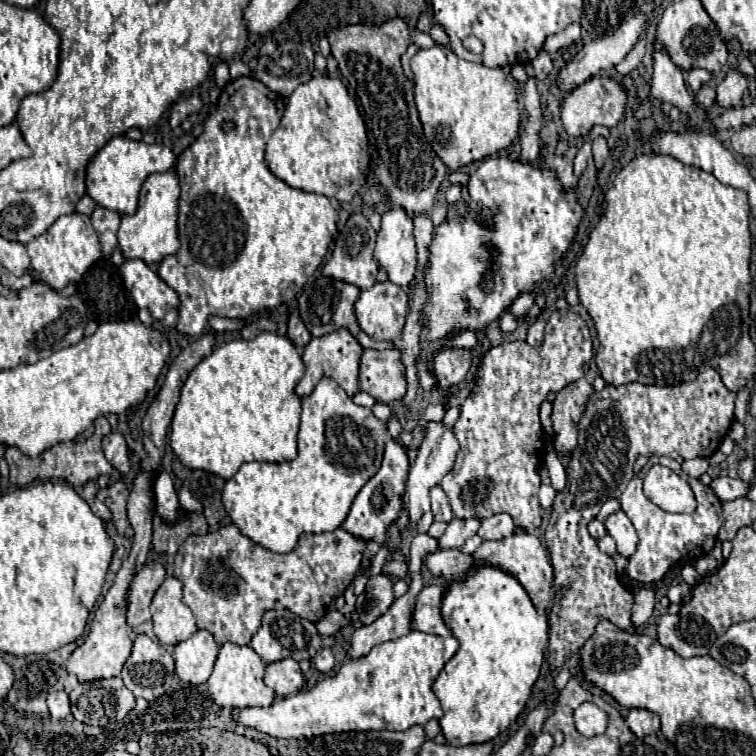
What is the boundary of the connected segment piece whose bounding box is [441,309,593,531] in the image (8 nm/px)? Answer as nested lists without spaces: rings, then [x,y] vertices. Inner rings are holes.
[[[555,311],[545,327],[545,341],[541,347],[531,347],[527,341],[503,343],[487,351],[479,359],[475,389],[461,403],[461,413],[453,425],[453,433],[459,441],[459,453],[453,469],[443,477],[441,487],[451,501],[453,515],[459,519],[487,519],[495,513],[509,513],[517,527],[533,531],[541,525],[541,505],[537,501],[539,491],[539,463],[541,463],[541,423],[539,407],[547,399],[549,391],[561,391],[567,383],[573,383],[589,371],[593,357],[591,333],[587,323],[573,311]]]

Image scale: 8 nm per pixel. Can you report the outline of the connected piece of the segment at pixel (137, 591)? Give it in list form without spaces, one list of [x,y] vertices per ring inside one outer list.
[[[157,561],[145,563],[145,567],[133,577],[127,595],[127,625],[137,627],[151,619],[149,605],[157,587],[165,581],[165,567]]]

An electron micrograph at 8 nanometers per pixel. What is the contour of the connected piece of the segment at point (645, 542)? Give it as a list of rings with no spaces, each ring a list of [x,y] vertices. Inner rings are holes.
[[[649,457],[643,471],[635,479],[631,479],[631,483],[627,485],[627,489],[623,491],[623,495],[619,499],[621,509],[631,519],[631,523],[637,531],[637,537],[639,537],[637,551],[629,557],[629,565],[625,571],[631,579],[635,579],[643,585],[651,585],[651,583],[659,581],[669,571],[669,567],[677,561],[695,561],[695,559],[707,555],[713,549],[713,545],[717,541],[717,533],[723,525],[723,513],[721,513],[719,497],[711,491],[711,487],[703,485],[699,479],[685,475],[683,471],[681,471],[681,479],[691,485],[695,499],[697,499],[697,509],[691,515],[673,515],[673,513],[659,509],[655,503],[651,503],[643,493],[643,477],[645,477],[645,471],[649,471],[651,465],[655,465],[655,463],[665,465],[671,471],[681,471],[681,465],[675,459]]]

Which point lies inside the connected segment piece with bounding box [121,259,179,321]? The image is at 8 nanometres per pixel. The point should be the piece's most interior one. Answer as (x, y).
(150, 292)

